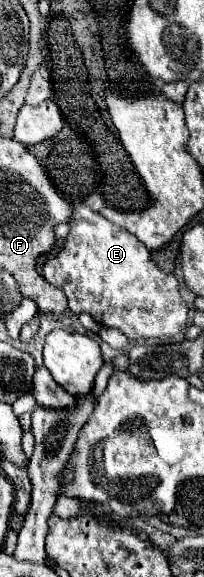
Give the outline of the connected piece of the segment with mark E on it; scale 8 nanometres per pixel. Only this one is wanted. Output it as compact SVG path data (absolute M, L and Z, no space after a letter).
M74 207L74 217L70 223L72 231L66 237L64 249L58 253L58 257L48 259L44 265L44 279L66 293L72 313L88 313L94 317L94 321L120 329L132 341L148 337L172 337L186 329L188 305L180 297L178 279L170 273L160 271L156 263L150 263L150 253L142 241L138 241L126 229L110 223L90 207Z

